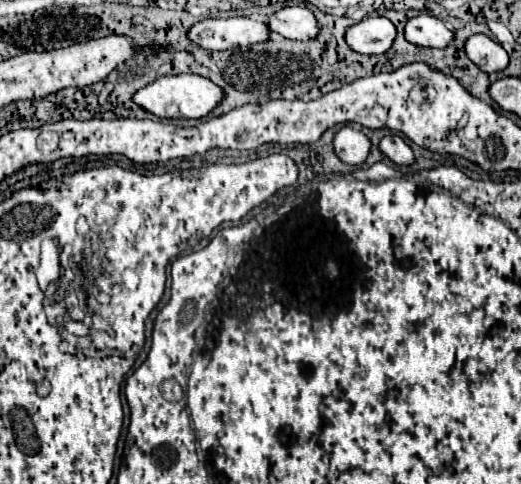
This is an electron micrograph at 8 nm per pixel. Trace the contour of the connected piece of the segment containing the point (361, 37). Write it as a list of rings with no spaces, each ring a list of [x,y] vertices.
[[[365,18],[347,30],[347,44],[359,54],[383,54],[397,36],[397,28],[389,18]]]

